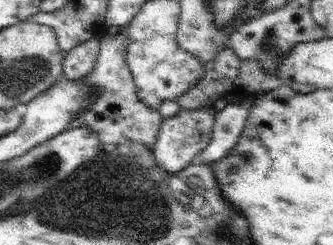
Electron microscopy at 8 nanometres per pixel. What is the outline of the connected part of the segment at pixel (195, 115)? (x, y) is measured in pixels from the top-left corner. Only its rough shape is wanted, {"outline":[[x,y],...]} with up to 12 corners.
{"outline":[[181,109],[161,123],[152,153],[179,173],[212,139],[215,110]]}

